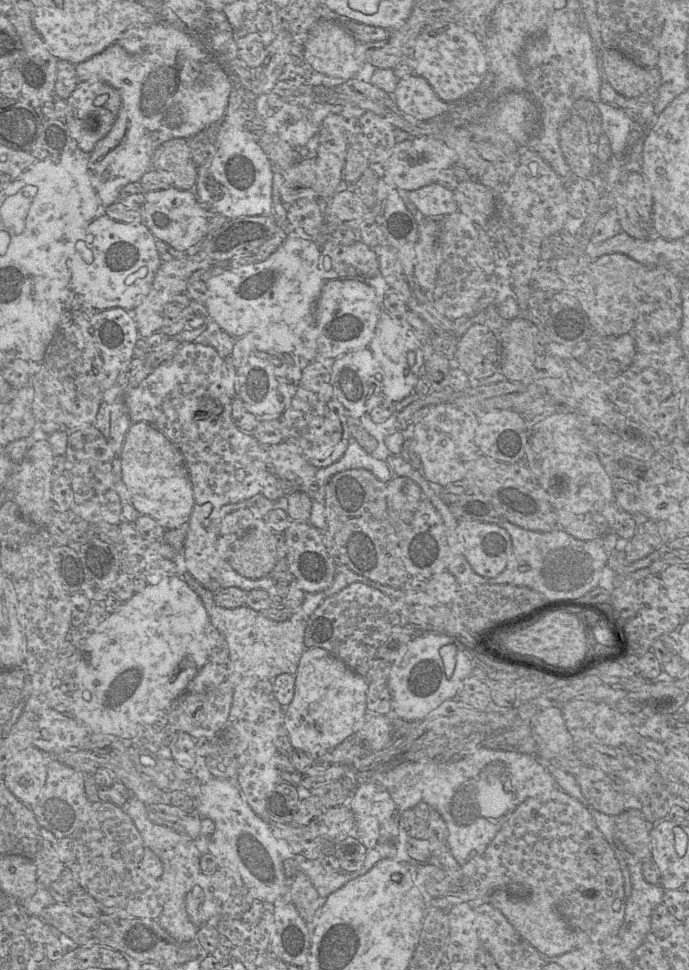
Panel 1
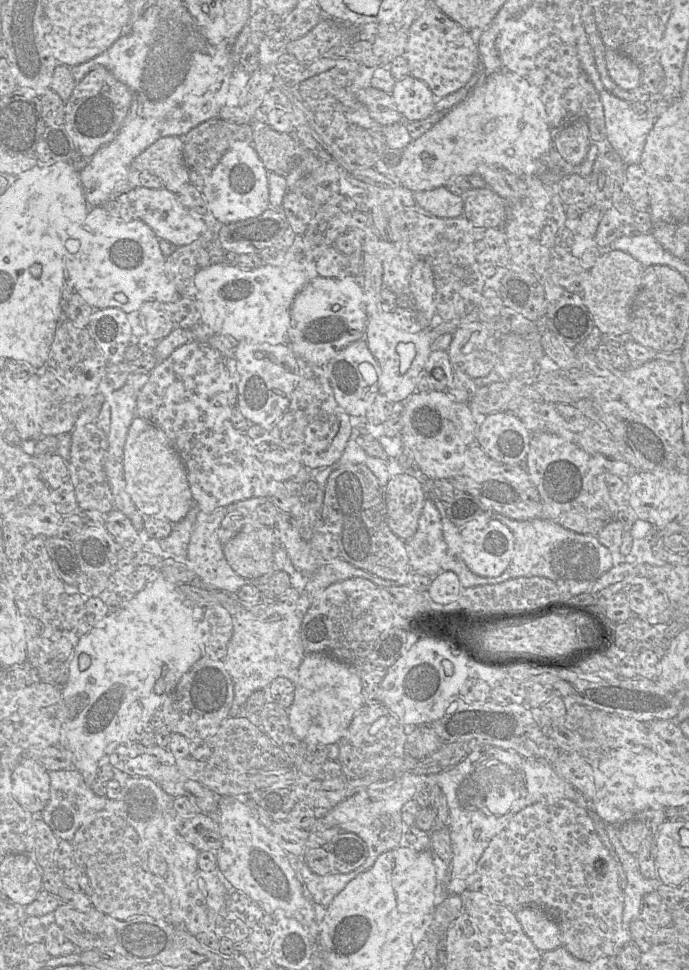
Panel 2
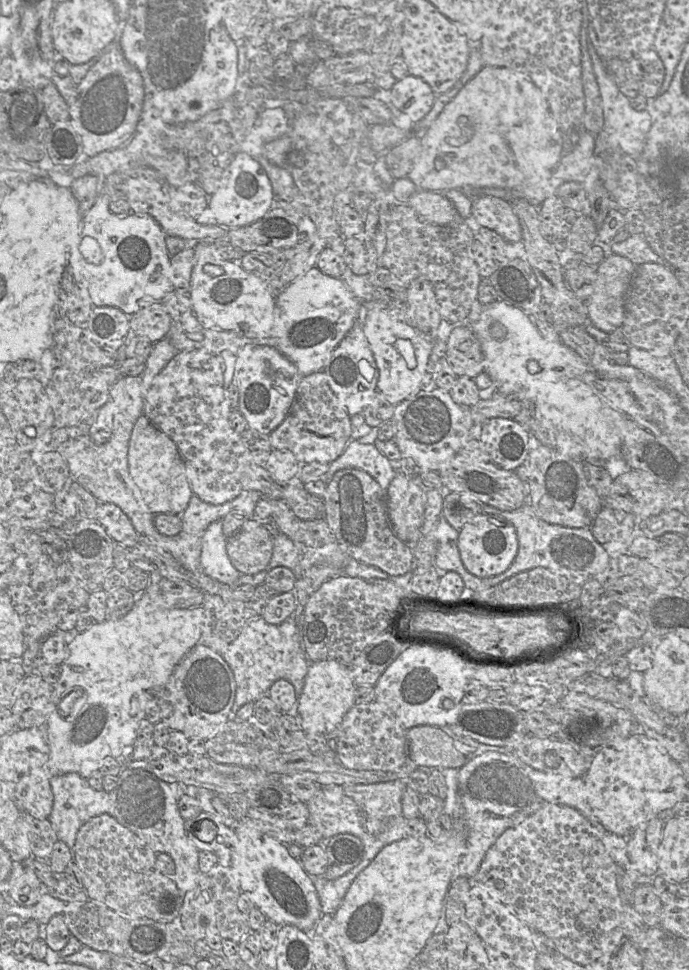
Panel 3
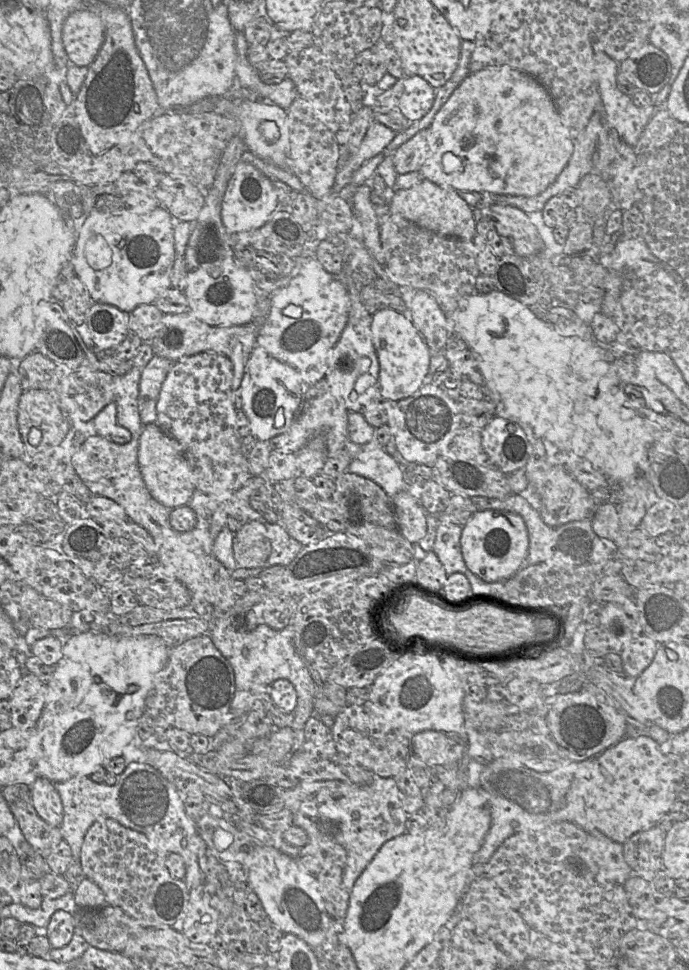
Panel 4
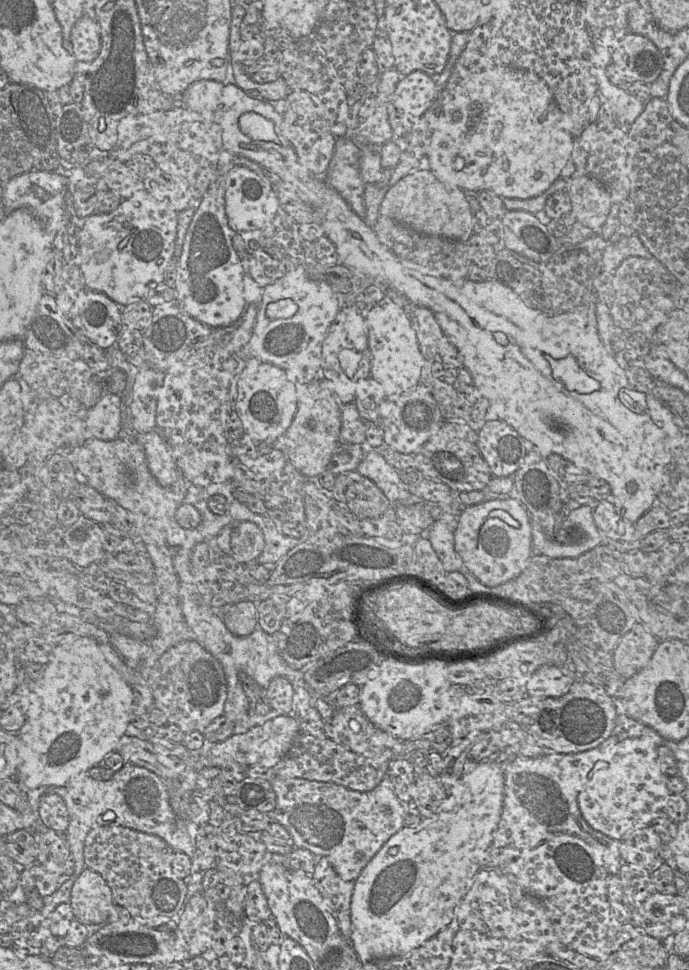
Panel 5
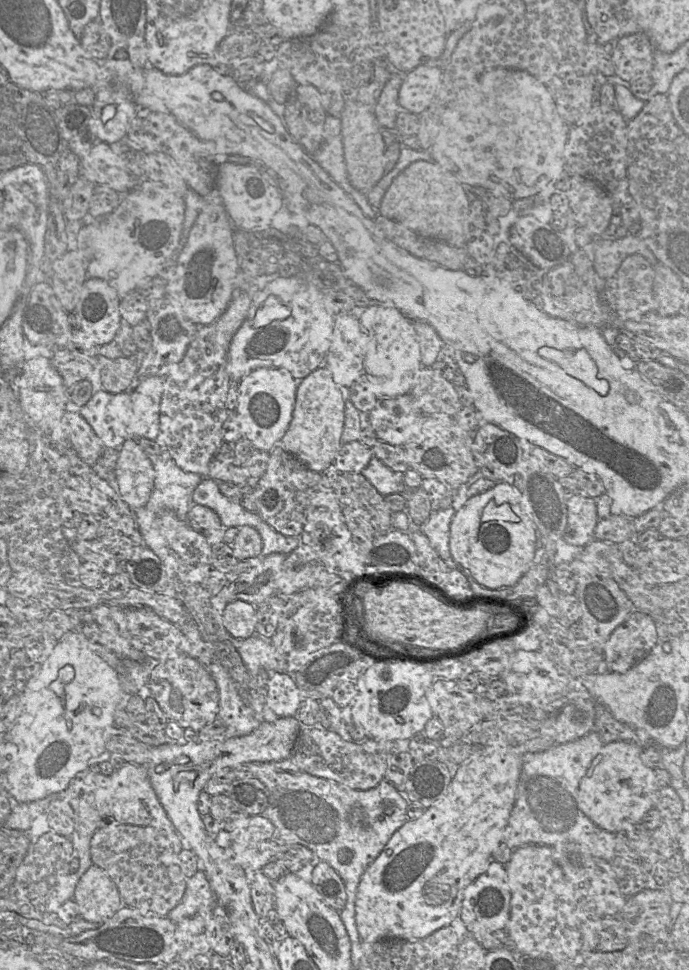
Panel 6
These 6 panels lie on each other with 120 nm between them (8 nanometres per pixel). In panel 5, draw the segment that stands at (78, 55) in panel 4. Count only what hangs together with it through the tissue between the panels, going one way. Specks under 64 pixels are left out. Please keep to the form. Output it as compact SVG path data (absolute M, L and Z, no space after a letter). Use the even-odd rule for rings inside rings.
M92 14L82 16L71 30L73 55L78 63L91 63L101 49L100 26Z

